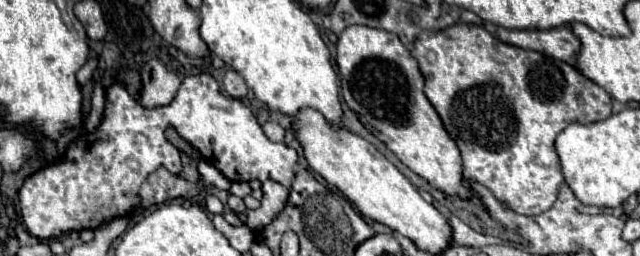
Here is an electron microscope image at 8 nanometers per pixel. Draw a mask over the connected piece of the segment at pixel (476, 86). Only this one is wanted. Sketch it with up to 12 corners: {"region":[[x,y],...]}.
{"region":[[457,23],[413,57],[463,177],[549,209],[555,137],[611,115],[565,61]]}

